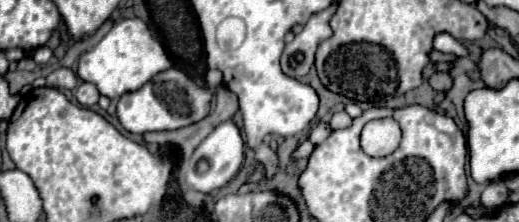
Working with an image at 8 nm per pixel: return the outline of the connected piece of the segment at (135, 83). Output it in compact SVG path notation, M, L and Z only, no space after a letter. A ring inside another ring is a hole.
M127 18L117 22L93 50L81 54L77 76L85 82L93 82L103 96L119 98L127 92L137 92L153 76L171 66L173 60L165 52L163 44L153 38L149 26L139 18Z

